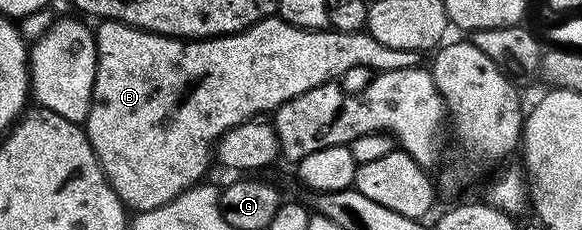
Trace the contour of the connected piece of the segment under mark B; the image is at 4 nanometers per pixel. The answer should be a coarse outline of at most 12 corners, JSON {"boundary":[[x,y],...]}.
{"boundary":[[262,19],[174,39],[99,22],[84,130],[134,213],[201,184],[228,129],[357,67],[365,30]]}

